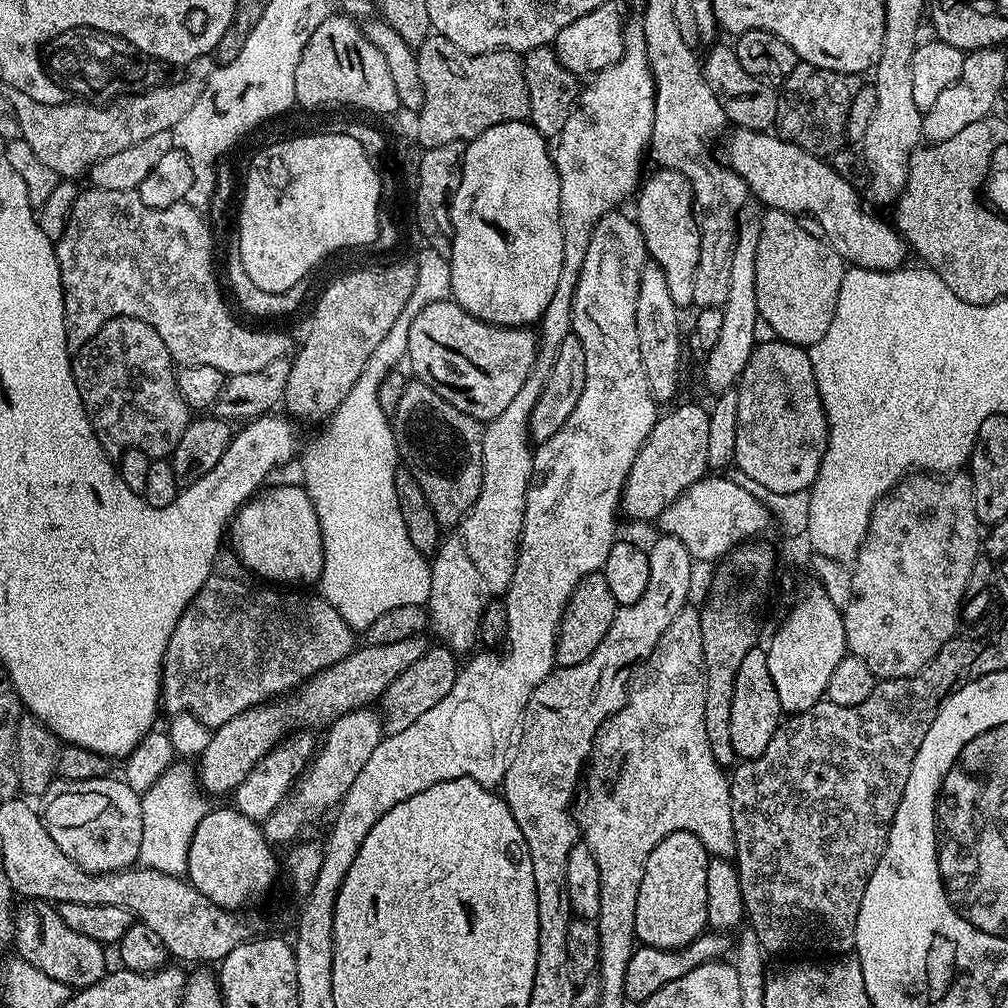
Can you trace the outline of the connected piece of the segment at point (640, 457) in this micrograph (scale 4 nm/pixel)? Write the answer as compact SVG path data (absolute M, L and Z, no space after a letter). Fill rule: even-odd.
M677 403L673 412L657 419L646 442L630 466L630 474L624 483L622 497L623 515L632 520L659 521L660 515L694 482L703 480L709 471L708 451L710 450L709 409L700 404Z

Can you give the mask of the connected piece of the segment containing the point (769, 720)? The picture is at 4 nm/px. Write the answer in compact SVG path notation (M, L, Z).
M757 646L742 658L734 682L734 706L730 706L730 746L734 746L741 761L753 760L770 746L776 729L782 723L782 713L778 702L778 690L774 690L774 678L770 678L768 654L763 647Z

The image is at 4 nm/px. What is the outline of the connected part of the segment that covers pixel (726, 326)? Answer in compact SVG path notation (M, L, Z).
M749 202L741 206L736 215L734 235L735 246L732 248L729 293L723 307L723 320L721 337L717 345L705 353L704 380L714 394L727 392L735 387L749 361L757 343L756 324L759 323L757 310L757 278L755 267L757 266L758 238L762 238L762 222L766 209L759 202Z

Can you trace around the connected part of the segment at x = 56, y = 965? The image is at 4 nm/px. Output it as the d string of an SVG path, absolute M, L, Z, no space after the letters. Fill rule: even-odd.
M25 899L21 904L24 905L21 908L19 905L12 917L14 949L19 959L42 970L42 974L50 974L50 978L67 984L72 990L89 988L109 971L110 965L104 957L105 945L94 942L94 938L86 938L86 934L70 930L49 901Z

